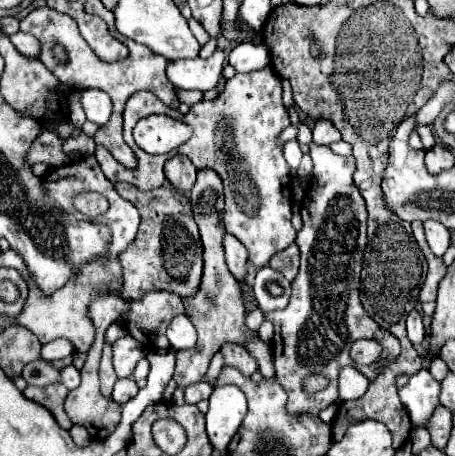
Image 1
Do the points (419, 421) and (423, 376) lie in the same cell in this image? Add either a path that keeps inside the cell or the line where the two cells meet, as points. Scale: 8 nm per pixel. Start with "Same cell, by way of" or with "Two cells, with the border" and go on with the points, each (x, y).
Same cell, by way of (417, 406)

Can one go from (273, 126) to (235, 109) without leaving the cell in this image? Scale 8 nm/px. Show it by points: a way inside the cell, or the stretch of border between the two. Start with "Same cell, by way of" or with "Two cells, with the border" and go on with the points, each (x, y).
Same cell, by way of (268, 130)

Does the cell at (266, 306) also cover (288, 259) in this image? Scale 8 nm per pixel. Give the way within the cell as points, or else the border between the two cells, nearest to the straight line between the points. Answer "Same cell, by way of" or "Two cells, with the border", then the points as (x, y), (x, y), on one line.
Two cells, with the border (270, 264), (270, 267), (273, 267), (274, 269), (280, 271), (280, 273), (282, 273), (282, 275), (284, 275), (284, 277), (291, 282)

